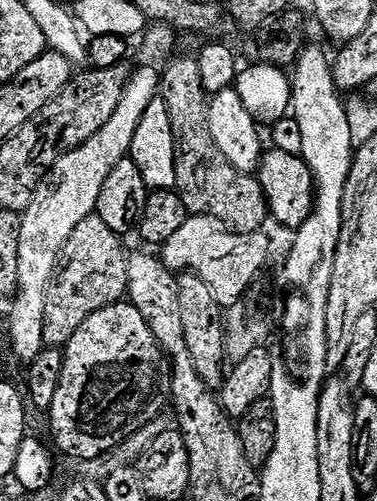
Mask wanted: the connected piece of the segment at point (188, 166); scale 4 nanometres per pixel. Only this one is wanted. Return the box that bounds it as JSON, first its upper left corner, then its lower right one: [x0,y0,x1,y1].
[161,58,269,234]

